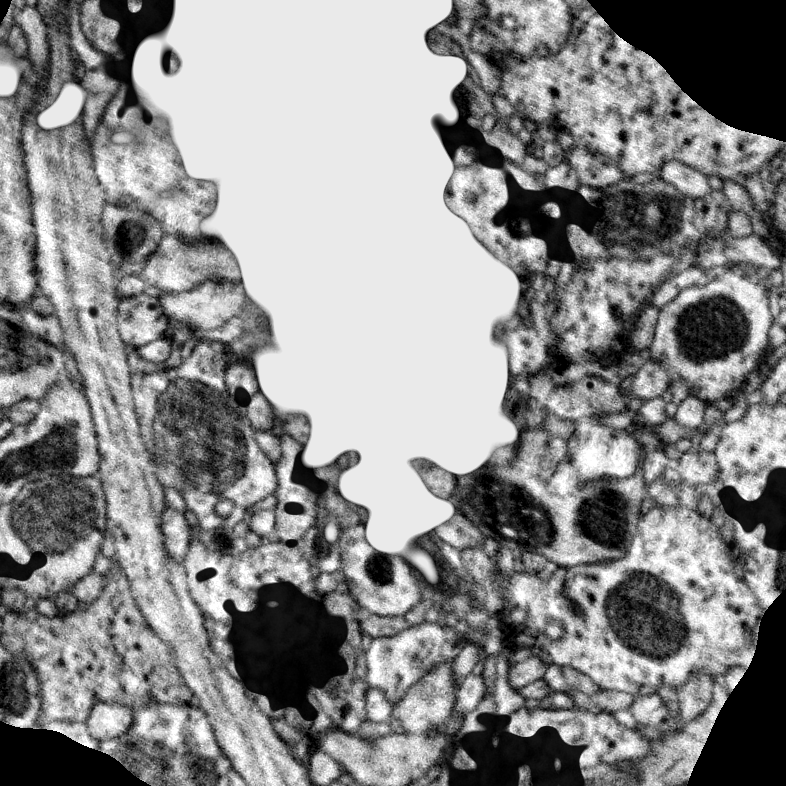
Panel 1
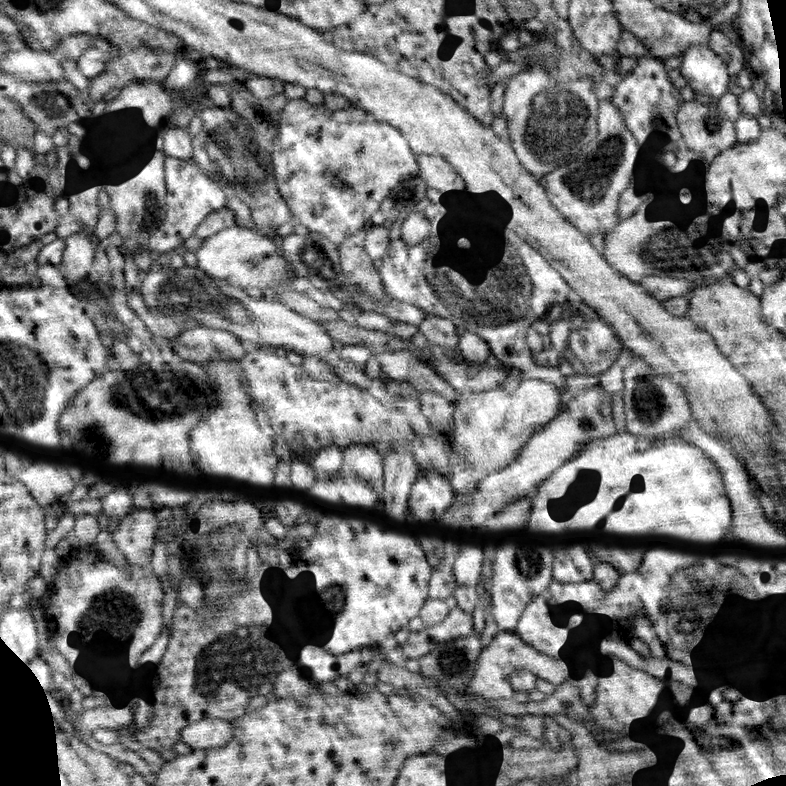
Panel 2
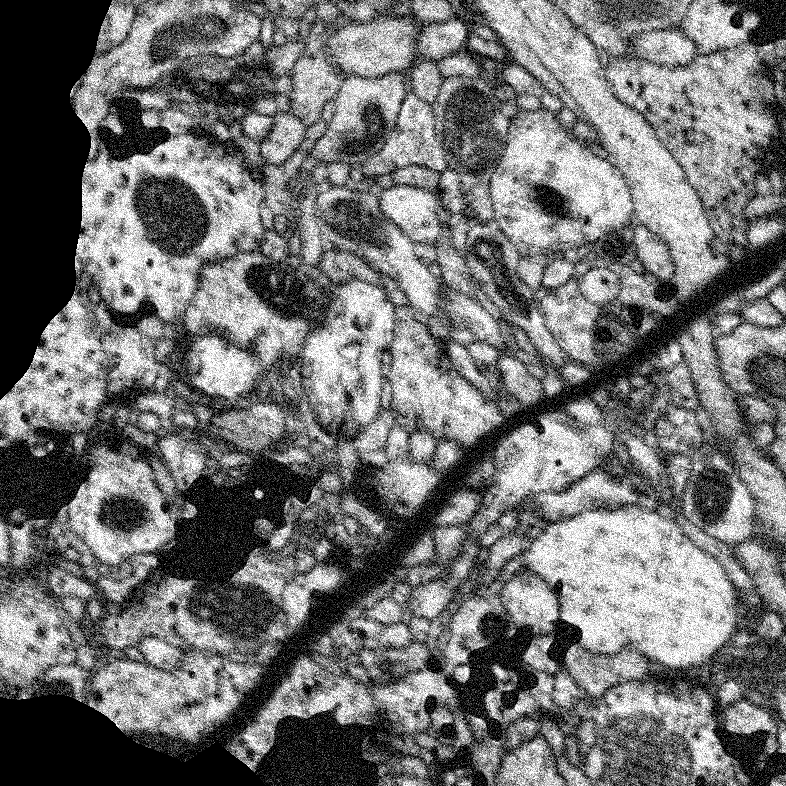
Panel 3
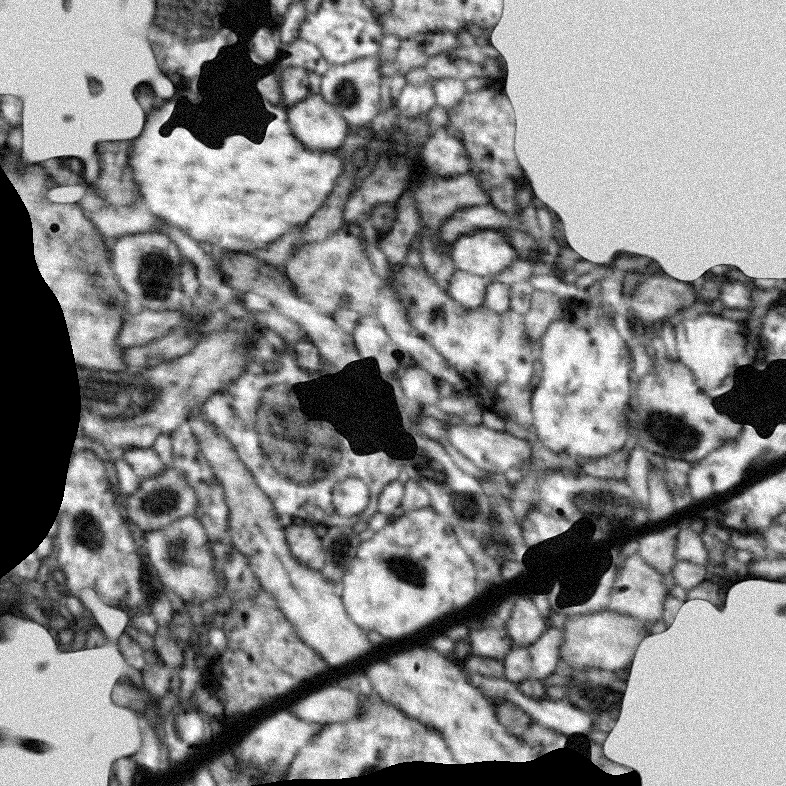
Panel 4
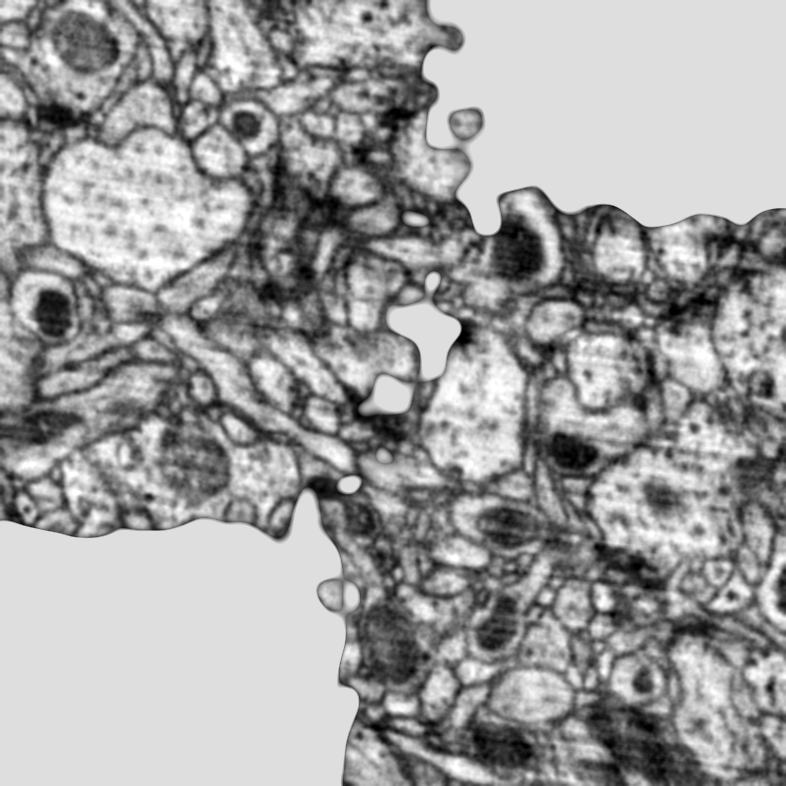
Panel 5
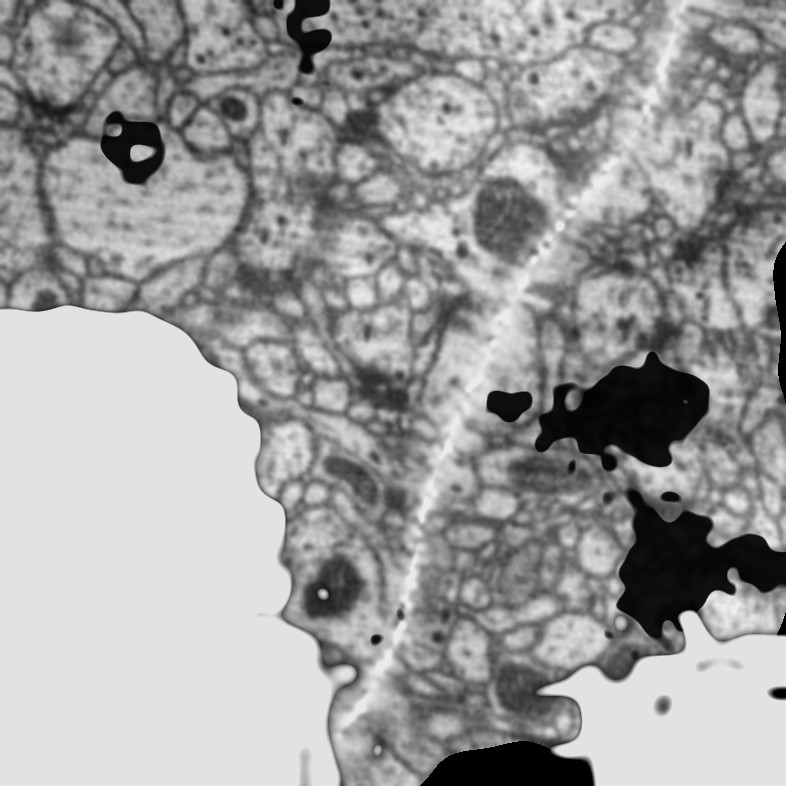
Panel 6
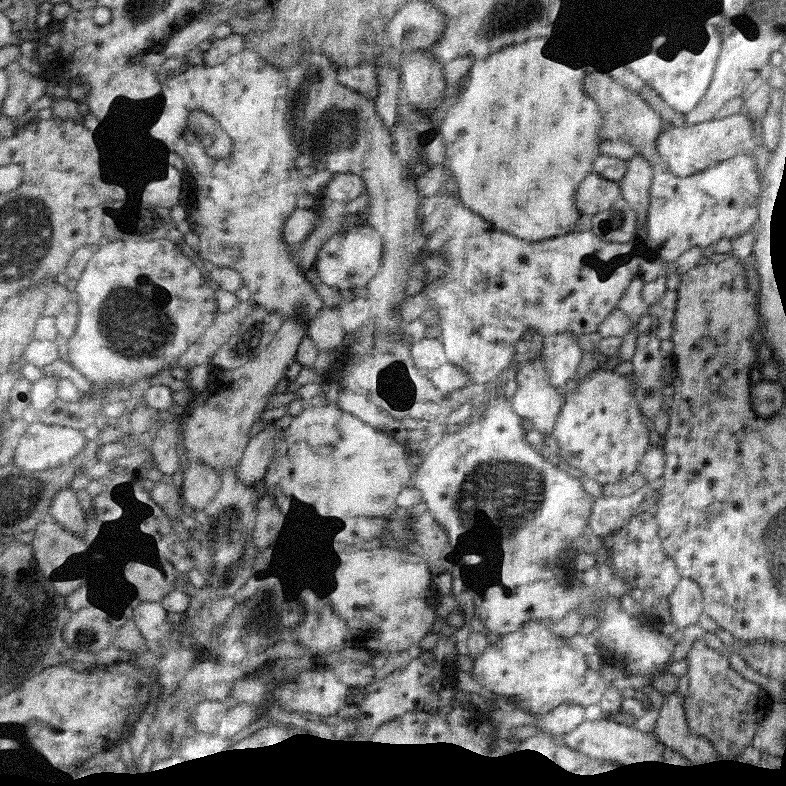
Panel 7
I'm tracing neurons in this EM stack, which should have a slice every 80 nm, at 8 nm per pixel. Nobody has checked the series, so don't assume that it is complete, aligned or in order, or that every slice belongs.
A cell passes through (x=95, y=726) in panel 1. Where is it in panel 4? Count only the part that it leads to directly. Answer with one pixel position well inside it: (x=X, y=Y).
(x=326, y=706)

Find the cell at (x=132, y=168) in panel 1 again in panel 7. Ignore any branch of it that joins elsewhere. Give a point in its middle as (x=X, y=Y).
(x=520, y=139)

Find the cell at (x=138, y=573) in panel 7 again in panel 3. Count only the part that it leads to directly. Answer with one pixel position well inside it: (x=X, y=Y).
(x=287, y=132)

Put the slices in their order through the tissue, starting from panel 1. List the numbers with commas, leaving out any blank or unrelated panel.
1, 2, 3, 4, 5, 6, 7

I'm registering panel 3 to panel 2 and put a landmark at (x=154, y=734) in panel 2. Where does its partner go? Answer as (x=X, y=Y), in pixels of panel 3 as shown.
(x=124, y=630)

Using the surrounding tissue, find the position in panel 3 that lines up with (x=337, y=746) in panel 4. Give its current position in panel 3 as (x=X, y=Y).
(x=641, y=0)

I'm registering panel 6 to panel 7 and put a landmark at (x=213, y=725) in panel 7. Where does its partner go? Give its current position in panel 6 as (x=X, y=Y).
(x=747, y=489)

